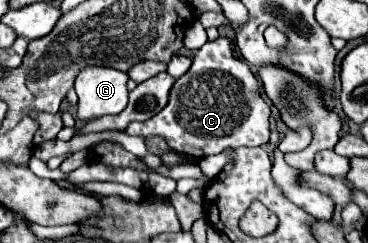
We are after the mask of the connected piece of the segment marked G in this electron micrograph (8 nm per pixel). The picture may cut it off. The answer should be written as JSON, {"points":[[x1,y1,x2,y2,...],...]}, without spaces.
{"points":[[106,66,84,68,74,84,78,94,78,118,92,120,106,114,120,114,128,104,126,82,126,72]]}

